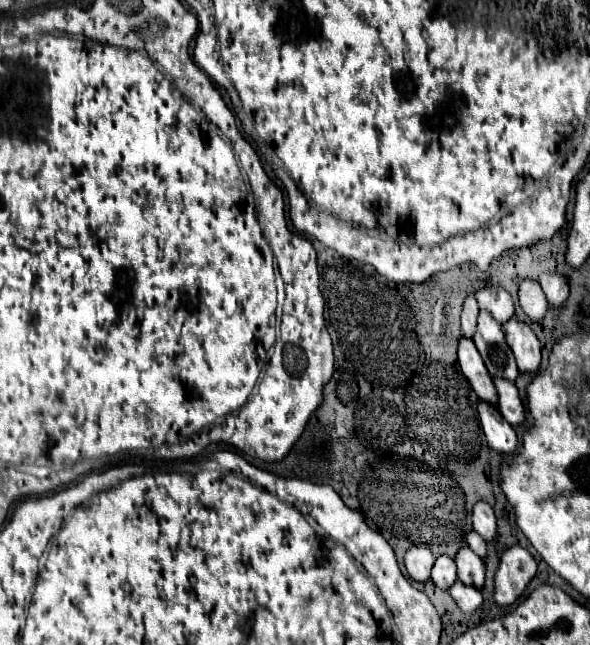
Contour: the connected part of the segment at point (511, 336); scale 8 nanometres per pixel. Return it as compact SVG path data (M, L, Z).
M513 315L509 321L501 325L505 339L509 347L515 353L519 371L531 371L535 373L541 365L541 349L539 349L539 339L531 331L531 327Z

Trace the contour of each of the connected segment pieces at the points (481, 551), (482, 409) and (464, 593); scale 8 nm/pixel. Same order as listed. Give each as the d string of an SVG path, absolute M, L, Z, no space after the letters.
M469 531L469 533L465 535L465 541L467 541L467 547L469 547L475 555L479 555L481 559L487 555L487 545L485 545L485 541L481 539L481 535L477 535L475 531Z
M479 401L477 415L489 447L499 453L513 453L517 447L517 435L513 427L501 417L497 407L487 401Z
M455 581L451 587L449 587L449 595L453 597L453 601L459 605L461 611L465 613L473 613L479 605L481 605L481 591L477 587L471 587L471 585L463 585L461 581Z

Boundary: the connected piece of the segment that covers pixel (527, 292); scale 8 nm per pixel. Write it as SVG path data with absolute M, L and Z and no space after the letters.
M523 279L519 285L519 303L531 321L541 321L549 303L535 279Z

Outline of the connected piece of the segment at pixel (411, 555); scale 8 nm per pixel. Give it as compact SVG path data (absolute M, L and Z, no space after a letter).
M413 545L405 553L405 569L409 577L417 583L427 583L429 581L429 571L433 569L435 557L429 547L425 545Z

